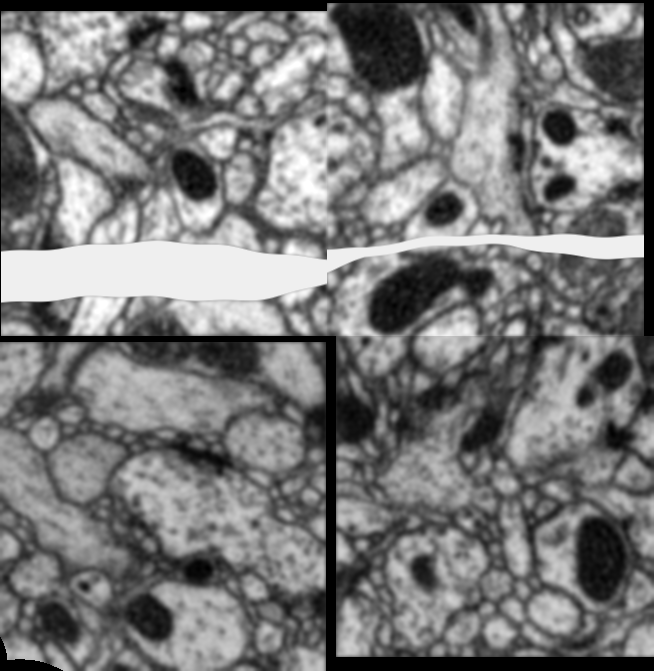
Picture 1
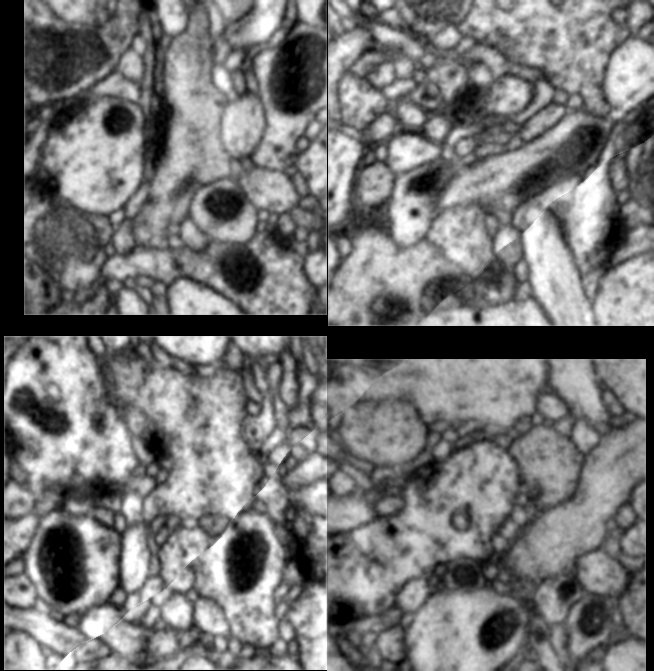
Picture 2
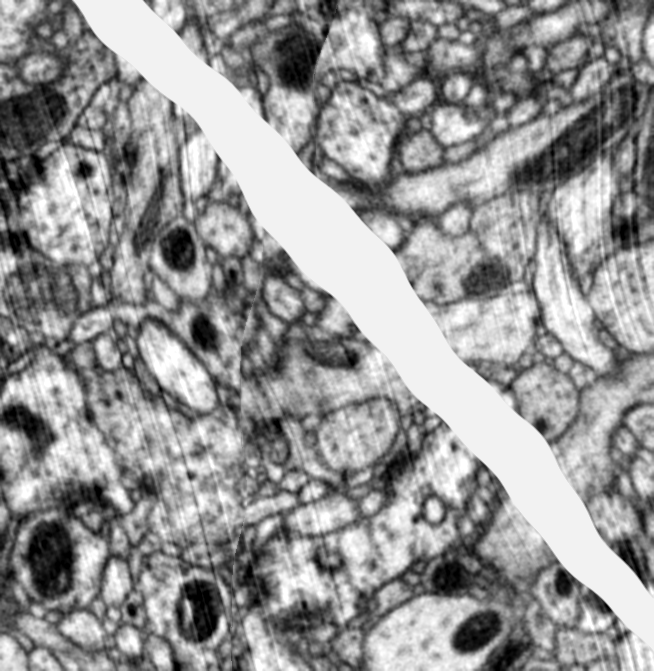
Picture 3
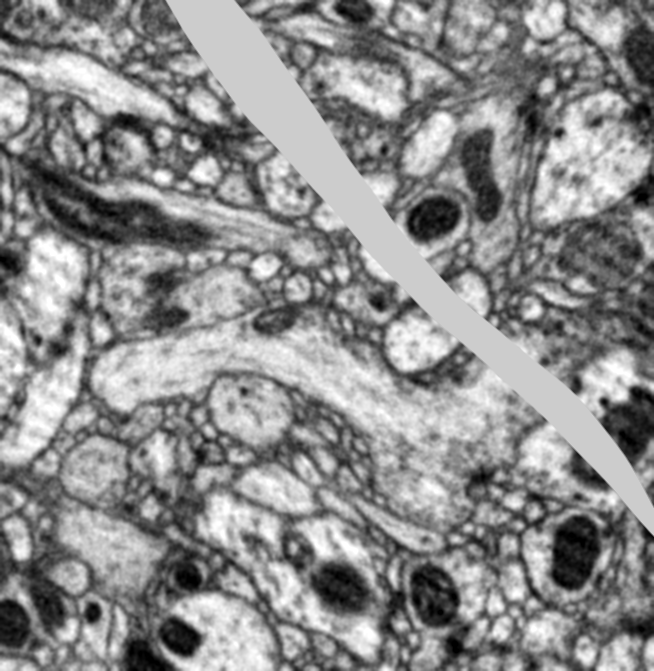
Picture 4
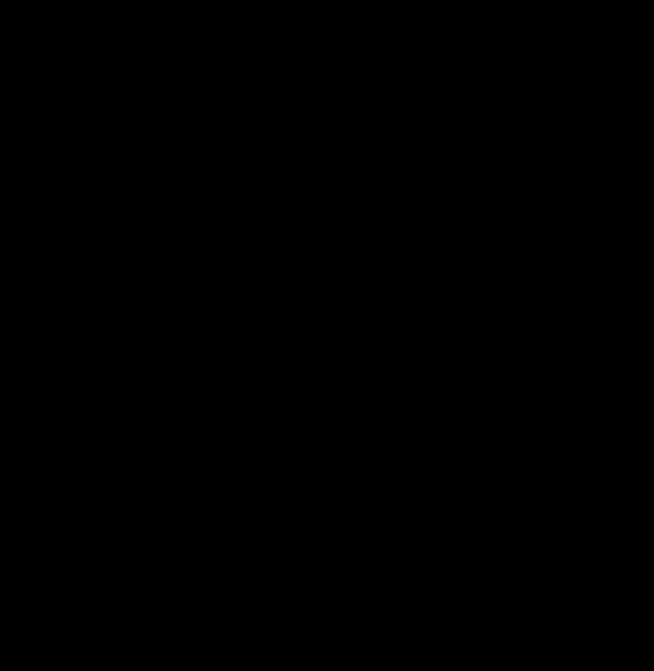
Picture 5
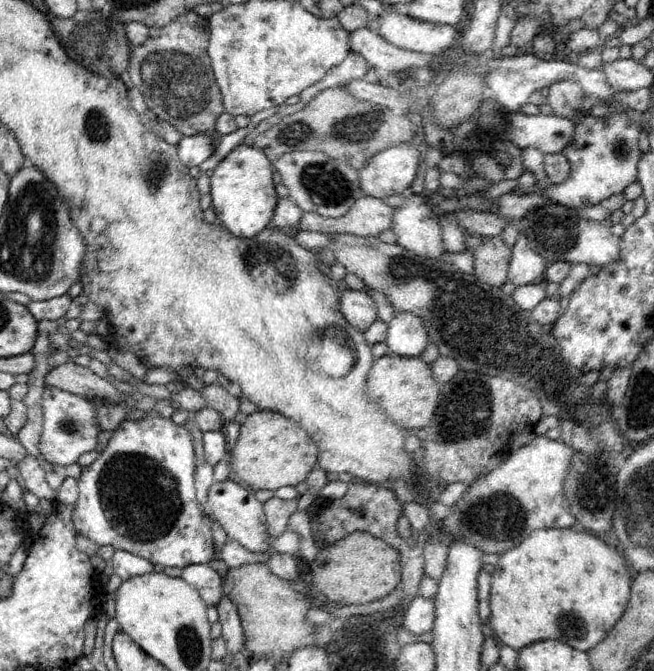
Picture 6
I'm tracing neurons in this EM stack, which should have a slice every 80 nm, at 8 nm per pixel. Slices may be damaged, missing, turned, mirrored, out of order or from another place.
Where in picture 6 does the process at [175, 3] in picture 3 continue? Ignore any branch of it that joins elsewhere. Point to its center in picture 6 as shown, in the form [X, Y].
[443, 7]

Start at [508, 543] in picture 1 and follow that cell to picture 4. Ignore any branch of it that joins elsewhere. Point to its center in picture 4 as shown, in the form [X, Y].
[511, 579]

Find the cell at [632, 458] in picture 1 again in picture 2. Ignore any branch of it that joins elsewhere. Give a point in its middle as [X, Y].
[15, 501]

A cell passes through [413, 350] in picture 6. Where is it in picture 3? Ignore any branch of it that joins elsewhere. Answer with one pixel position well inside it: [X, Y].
[381, 224]

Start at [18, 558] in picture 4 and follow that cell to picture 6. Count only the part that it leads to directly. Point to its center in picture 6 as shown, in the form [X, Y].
[418, 661]

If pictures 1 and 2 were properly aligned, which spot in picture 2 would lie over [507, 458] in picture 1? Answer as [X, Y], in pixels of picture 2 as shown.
[134, 463]

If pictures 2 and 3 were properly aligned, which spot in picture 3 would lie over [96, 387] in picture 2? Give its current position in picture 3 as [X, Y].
[88, 403]

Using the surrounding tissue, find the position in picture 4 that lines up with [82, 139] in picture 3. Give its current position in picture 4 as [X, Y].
[601, 86]

